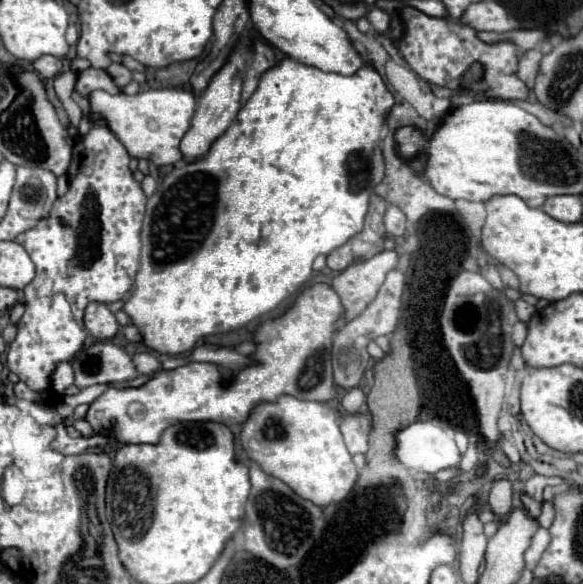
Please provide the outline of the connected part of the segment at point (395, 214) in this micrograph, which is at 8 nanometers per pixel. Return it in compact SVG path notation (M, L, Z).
M391 205L387 209L387 213L385 213L385 229L387 229L387 233L391 233L395 237L407 233L407 217L399 207Z

